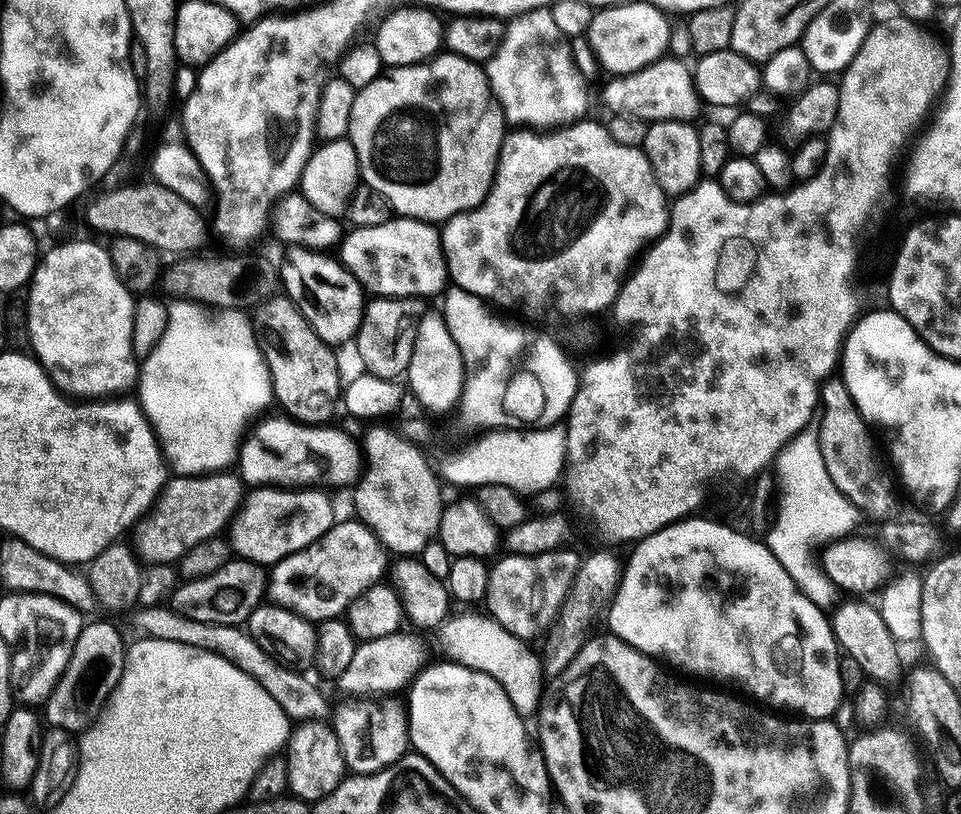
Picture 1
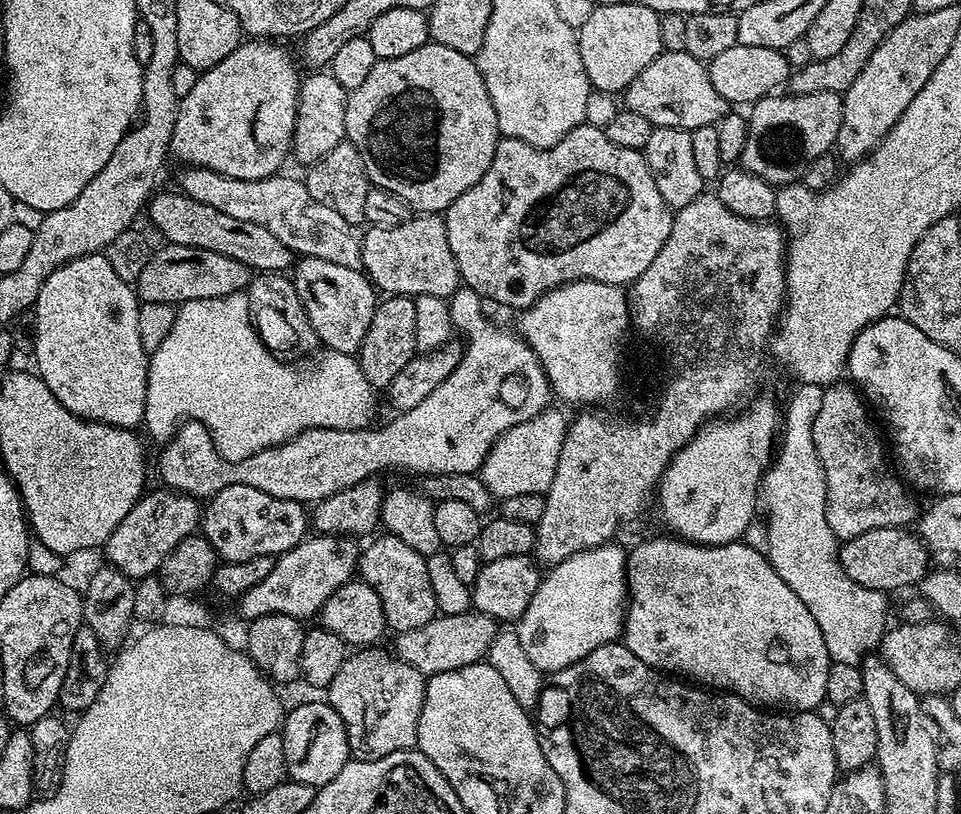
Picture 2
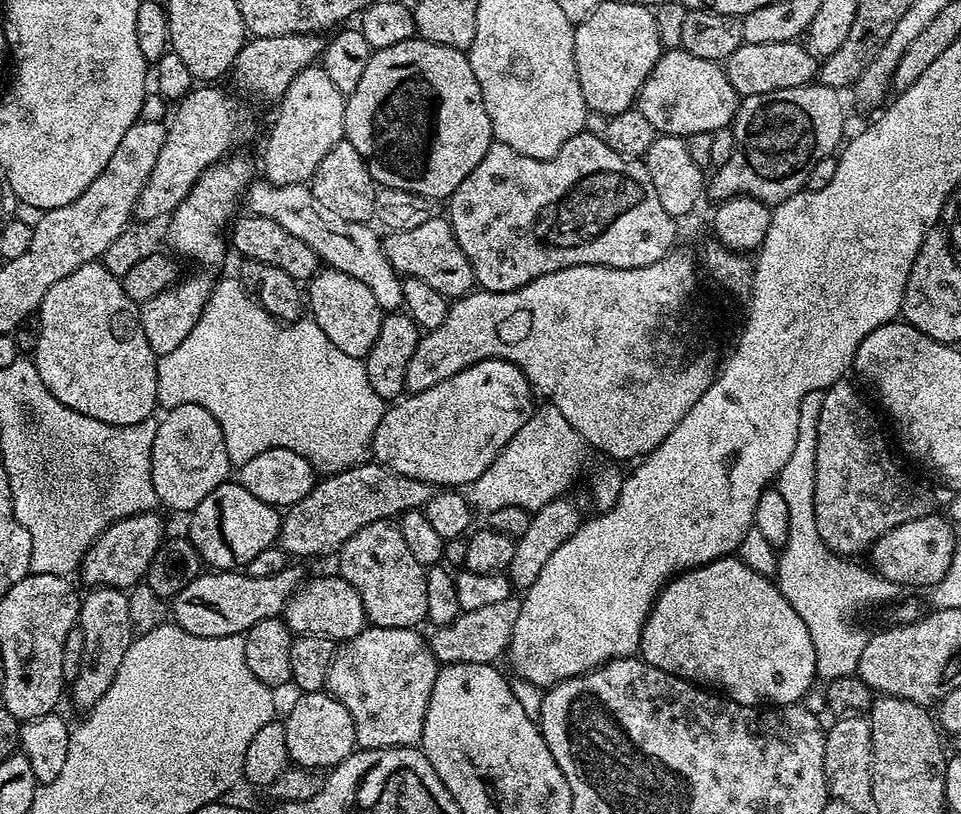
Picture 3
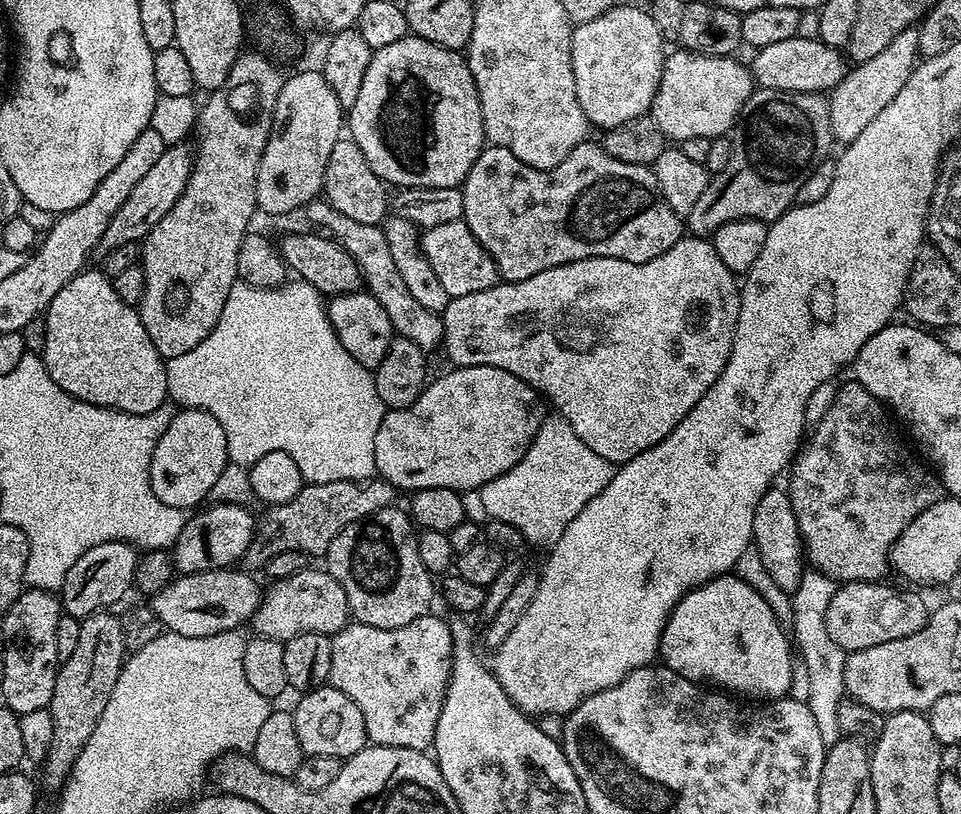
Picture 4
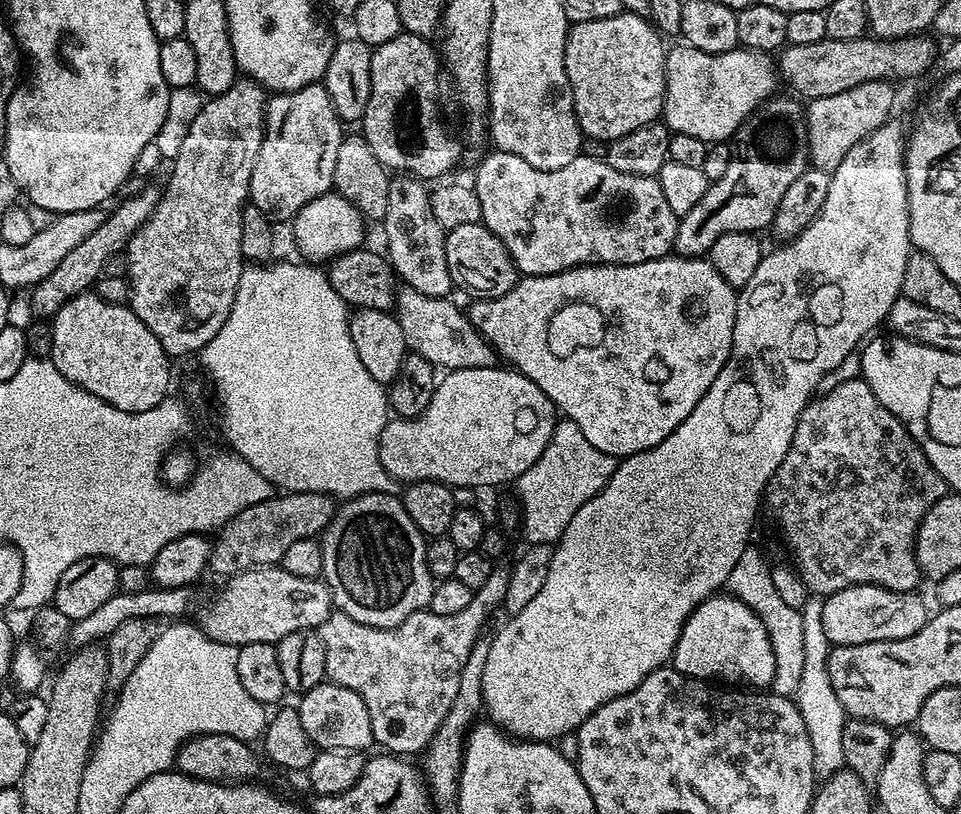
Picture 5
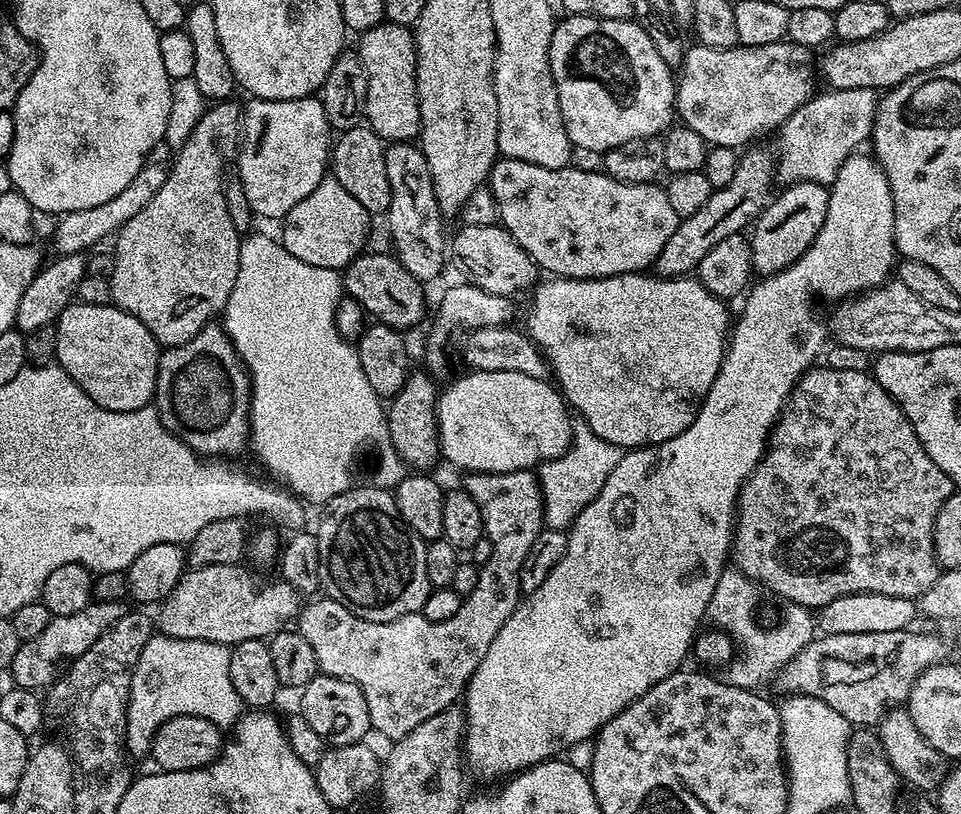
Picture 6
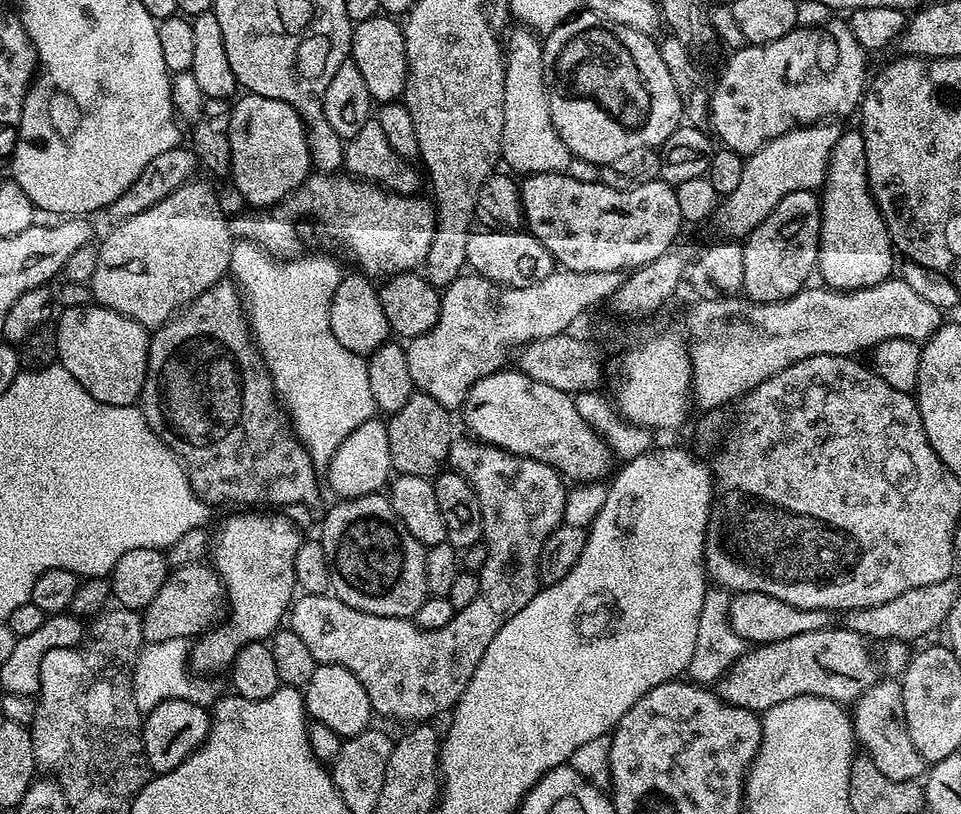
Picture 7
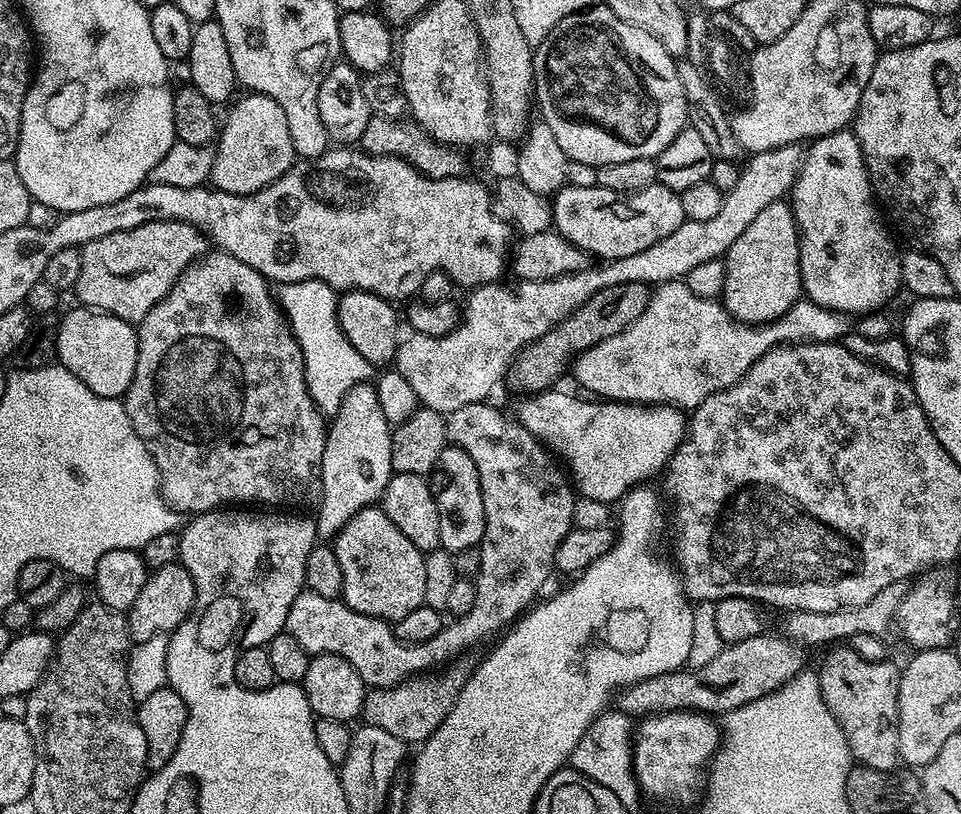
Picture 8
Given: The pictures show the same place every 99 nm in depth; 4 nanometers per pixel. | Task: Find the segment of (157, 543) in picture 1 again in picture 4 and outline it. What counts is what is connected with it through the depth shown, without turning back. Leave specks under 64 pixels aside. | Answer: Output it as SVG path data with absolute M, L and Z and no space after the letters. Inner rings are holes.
M122 540L102 542L102 546L94 546L70 566L64 579L64 585L58 593L59 603L69 616L87 618L95 612L111 609L129 591L133 591L134 570L138 552L133 545L125 544Z

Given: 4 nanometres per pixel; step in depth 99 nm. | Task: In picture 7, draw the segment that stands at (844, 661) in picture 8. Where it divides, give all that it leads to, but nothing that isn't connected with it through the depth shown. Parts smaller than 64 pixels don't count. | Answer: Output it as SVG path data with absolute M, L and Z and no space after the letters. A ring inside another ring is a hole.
M880 678L875 684L871 684L862 695L857 698L850 708L852 718L852 730L855 739L863 751L886 774L886 778L894 778L894 782L906 782L907 780L919 781L926 772L926 762L918 750L914 750L914 742L910 742L910 730L906 730L906 710L902 710L902 690L899 679Z

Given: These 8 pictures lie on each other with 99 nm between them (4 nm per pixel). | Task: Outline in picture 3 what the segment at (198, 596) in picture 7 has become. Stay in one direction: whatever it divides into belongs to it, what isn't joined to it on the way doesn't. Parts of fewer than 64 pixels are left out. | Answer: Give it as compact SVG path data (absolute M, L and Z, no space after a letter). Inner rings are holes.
M339 574L305 579L284 607L282 619L293 634L321 636L333 642L354 638L366 626L362 598L358 598L358 590L354 590L354 586L350 586L350 582L343 580Z

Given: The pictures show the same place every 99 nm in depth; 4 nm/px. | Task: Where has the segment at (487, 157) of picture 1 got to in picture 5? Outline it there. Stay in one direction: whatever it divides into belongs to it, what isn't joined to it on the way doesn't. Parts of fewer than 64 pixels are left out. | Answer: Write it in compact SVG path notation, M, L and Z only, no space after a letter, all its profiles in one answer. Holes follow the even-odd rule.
M401 31L400 35L373 51L370 62L370 102L366 102L362 135L370 150L374 150L374 158L378 158L384 168L396 174L415 176L417 180L436 182L447 177L444 175L459 162L460 144L452 140L442 121L432 120L436 116L436 100L432 97L432 87L436 84L436 75L441 75L442 64L434 48L428 44L431 43L427 39Z

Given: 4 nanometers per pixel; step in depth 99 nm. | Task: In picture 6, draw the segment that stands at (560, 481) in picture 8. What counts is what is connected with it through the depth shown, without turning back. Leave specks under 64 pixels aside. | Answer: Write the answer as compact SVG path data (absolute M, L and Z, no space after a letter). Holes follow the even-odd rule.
M523 468L517 472L469 472L463 479L463 491L468 492L470 498L474 498L474 502L478 502L478 510L482 510L484 535L492 543L492 553L490 554L490 562L479 565L480 581L478 586L474 586L472 593L461 599L460 609L458 614L454 614L454 618L450 618L446 622L430 622L420 612L411 612L402 618L394 618L390 622L370 622L366 618L358 618L353 612L346 610L346 606L342 606L342 602L334 602L327 598L309 599L312 601L309 604L307 601L301 607L298 617L298 631L302 634L302 638L306 638L306 642L310 642L310 647L314 649L314 658L318 658L320 672L325 676L342 678L346 682L354 682L359 686L362 690L362 698L366 698L366 710L370 710L371 731L373 733L381 732L388 739L388 742L400 740L406 734L410 734L410 730L414 730L414 726L426 722L426 718L434 718L434 714L446 710L451 704L457 703L463 697L474 670L478 670L482 658L486 658L486 650L490 650L490 642L494 642L494 638L498 638L498 630L502 630L502 626L506 626L510 614L514 614L514 610L521 602L520 579L522 578L522 564L526 562L526 554L530 554L530 546L534 546L534 538L538 538L538 534L543 532L546 527L544 522L544 499L542 498L540 482L535 471Z

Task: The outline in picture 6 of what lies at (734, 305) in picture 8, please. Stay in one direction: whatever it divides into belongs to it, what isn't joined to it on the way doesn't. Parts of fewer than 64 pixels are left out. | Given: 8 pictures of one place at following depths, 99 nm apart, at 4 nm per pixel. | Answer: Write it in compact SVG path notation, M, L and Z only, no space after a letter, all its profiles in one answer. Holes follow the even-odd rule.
M798 182L787 185L785 192L775 197L750 228L752 271L761 277L772 276L789 268L814 242L818 230L826 222L829 189L823 184Z

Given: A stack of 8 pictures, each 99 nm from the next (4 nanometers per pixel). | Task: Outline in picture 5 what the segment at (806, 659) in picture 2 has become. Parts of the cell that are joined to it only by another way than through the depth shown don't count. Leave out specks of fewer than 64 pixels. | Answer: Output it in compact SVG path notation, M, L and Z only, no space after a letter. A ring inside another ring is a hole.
M731 594L714 595L693 610L682 626L682 634L678 634L670 664L696 680L747 686L752 690L767 689L775 678L775 656L767 626L758 613Z

